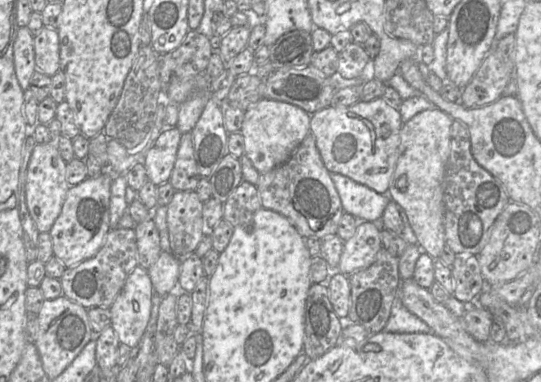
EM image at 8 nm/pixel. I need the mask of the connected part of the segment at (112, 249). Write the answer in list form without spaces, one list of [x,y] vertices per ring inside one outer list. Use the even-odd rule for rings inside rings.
[[[112,228],[95,256],[66,268],[60,281],[62,295],[89,309],[110,308],[124,287],[128,275],[138,266],[138,249],[134,228]]]

